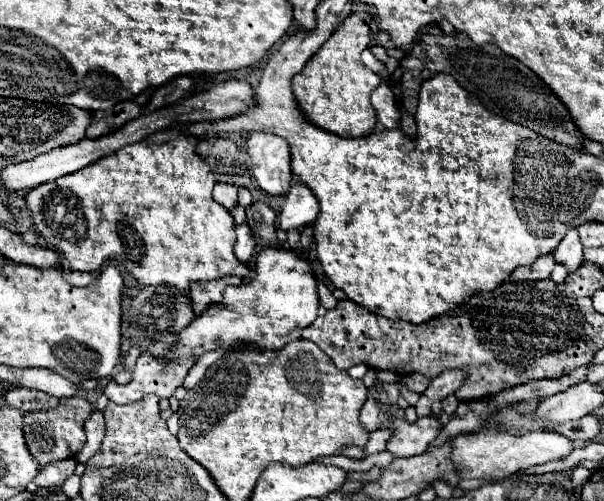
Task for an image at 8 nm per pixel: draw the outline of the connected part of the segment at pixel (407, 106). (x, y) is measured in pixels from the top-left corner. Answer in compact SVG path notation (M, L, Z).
M426 26L416 36L416 40L406 50L406 56L400 60L394 74L388 78L390 88L396 94L398 110L402 114L400 128L408 136L416 136L416 106L418 106L418 90L424 80L430 76L444 72L456 78L464 90L474 94L490 112L504 116L512 122L524 124L542 136L550 136L560 144L570 148L582 148L584 136L574 126L568 110L562 108L560 100L552 90L548 90L538 78L534 78L530 68L522 68L520 62L498 50L498 46L476 46L466 34L444 34L438 26Z

